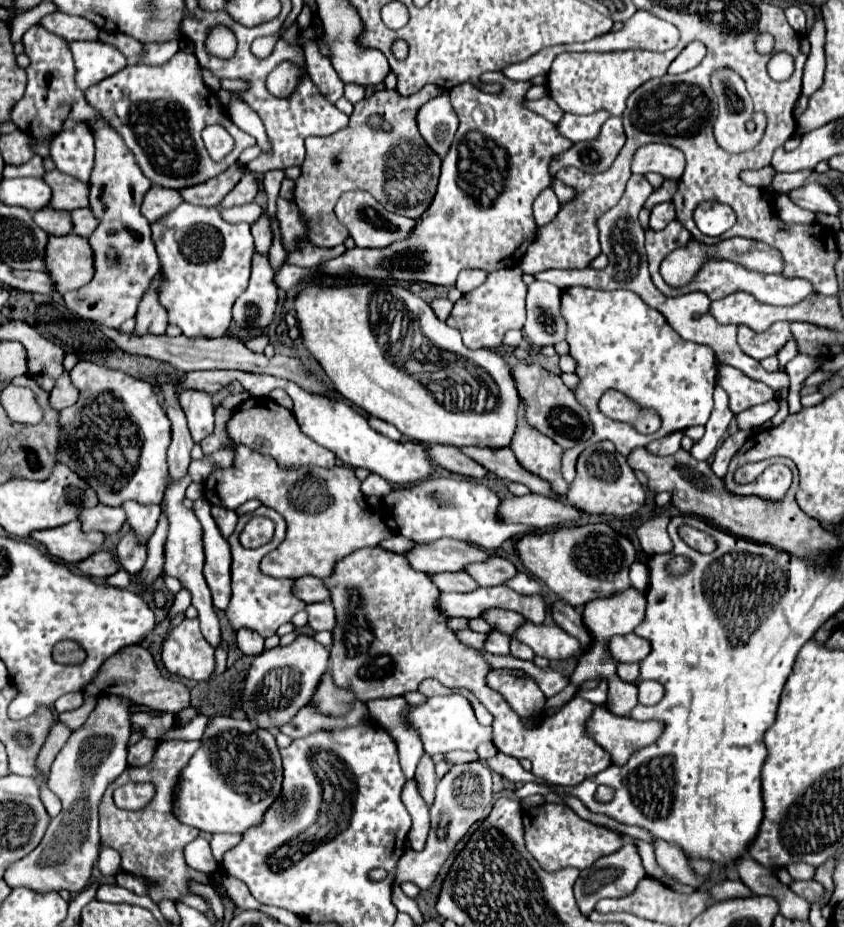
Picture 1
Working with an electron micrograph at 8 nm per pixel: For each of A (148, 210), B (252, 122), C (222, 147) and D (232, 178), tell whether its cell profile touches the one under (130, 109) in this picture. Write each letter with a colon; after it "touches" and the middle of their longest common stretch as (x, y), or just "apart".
A: touches (165, 186)
B: touches (242, 129)
C: touches (206, 148)
D: touches (210, 178)

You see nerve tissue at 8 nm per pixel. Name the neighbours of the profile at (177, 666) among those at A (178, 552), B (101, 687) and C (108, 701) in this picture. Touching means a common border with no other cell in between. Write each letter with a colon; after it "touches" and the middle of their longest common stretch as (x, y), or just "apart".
A: touches (204, 636)
B: touches (178, 678)
C: apart

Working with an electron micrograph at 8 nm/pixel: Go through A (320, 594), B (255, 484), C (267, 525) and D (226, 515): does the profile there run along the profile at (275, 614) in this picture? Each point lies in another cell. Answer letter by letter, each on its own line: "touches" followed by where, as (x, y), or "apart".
A: touches (296, 595)
B: touches (277, 546)
C: touches (263, 544)
D: touches (234, 527)

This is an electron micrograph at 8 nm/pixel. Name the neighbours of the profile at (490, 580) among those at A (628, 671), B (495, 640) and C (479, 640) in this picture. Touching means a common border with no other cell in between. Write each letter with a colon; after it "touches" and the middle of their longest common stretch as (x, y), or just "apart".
A: apart
B: apart
C: apart

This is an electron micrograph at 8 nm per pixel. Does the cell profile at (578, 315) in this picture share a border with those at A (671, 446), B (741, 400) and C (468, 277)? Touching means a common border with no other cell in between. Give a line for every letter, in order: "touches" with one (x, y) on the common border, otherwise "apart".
A: touches (663, 436)
B: touches (717, 374)
C: apart

